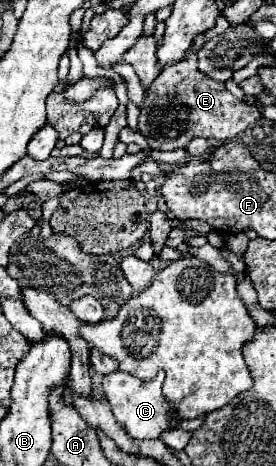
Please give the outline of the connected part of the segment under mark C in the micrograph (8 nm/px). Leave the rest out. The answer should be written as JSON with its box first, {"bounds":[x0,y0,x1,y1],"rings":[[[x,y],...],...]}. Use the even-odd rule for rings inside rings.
{"bounds":[102,370,182,440],"rings":[[[116,370],[112,374],[104,376],[102,388],[106,394],[106,400],[112,406],[112,412],[116,416],[116,420],[120,424],[124,424],[126,432],[136,438],[136,440],[144,440],[144,438],[160,438],[162,432],[166,432],[172,426],[172,420],[182,420],[178,416],[178,410],[172,406],[172,402],[168,402],[162,394],[162,382],[164,382],[164,372],[158,372],[154,378],[150,380],[138,380],[132,378],[130,374]]]}

